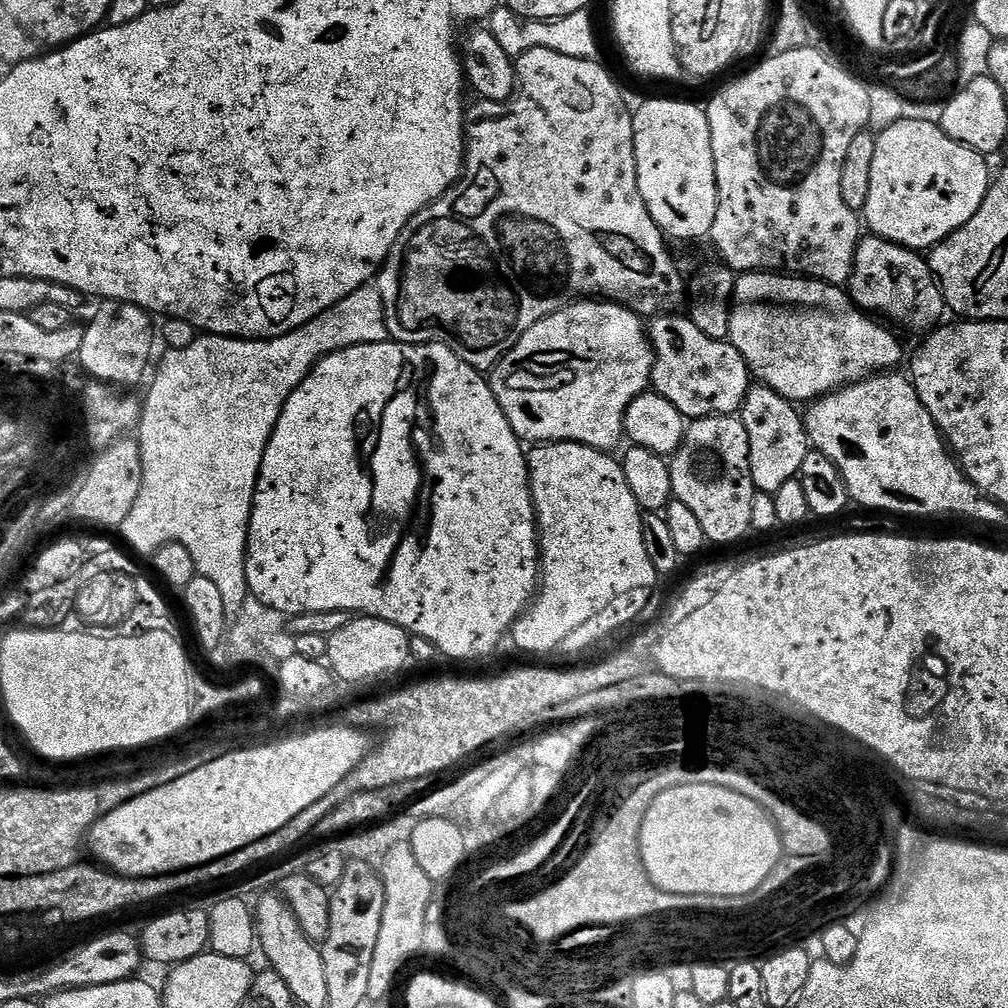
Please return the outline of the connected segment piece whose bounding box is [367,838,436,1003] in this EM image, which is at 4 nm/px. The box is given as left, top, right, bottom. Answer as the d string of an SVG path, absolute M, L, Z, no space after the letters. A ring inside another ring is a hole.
M400 838L381 859L381 880L384 884L382 927L371 962L367 1001L380 1002L392 988L402 962L425 947L426 910L435 897L435 881L426 876L414 856L409 839Z

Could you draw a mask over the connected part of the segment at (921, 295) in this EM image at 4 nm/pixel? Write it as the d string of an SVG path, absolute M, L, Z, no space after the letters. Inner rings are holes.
M865 235L856 245L852 279L846 288L852 303L861 312L885 321L893 320L904 328L913 328L923 334L931 333L946 316L944 295L940 293L940 285L936 283L927 259L919 251L904 248L880 236Z

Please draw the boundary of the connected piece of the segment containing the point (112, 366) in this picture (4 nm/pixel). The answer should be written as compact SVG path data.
M105 301L104 303L101 303L99 306L101 307L100 310L95 314L94 318L91 320L90 326L88 328L85 327L83 334L81 335L80 350L78 353L78 361L80 360L83 366L83 368L81 369L89 377L94 377L103 382L109 382L112 385L127 386L126 384L136 384L141 380L142 374L145 372L148 366L148 362L150 360L150 356L152 354L152 342L149 338L152 332L151 320L153 319L151 318L151 315L149 313L144 311L143 308L136 307L130 303L122 303L120 301Z

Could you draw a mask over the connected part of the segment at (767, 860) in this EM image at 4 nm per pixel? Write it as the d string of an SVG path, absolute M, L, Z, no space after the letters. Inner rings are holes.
M684 785L658 794L646 810L638 847L646 874L654 886L663 892L686 894L690 898L750 895L785 855L777 823L766 809L734 790L714 785Z

